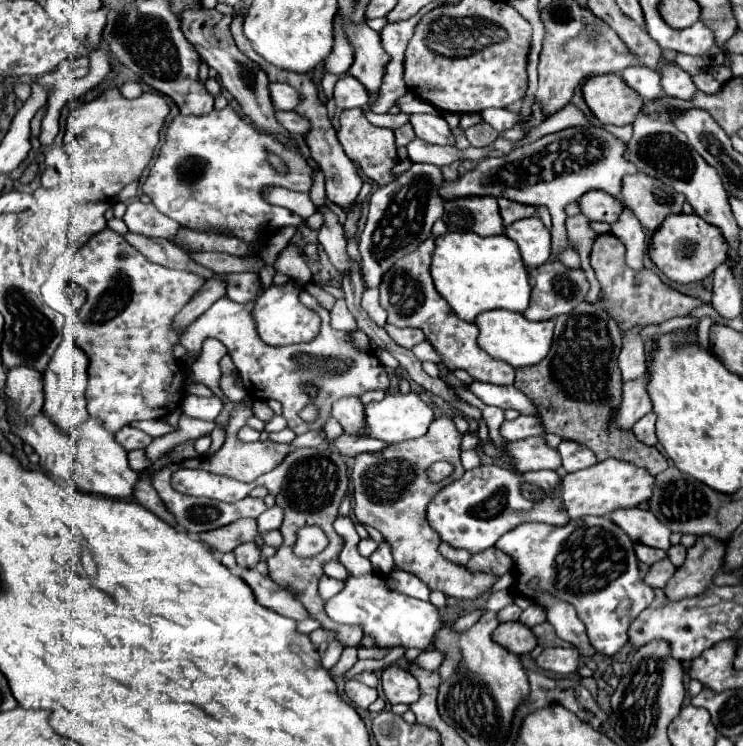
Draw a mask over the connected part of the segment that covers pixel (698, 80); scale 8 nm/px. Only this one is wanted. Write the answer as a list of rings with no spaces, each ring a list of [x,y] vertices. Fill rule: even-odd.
[[[697,74],[697,76],[693,76],[693,82],[701,92],[707,92],[707,94],[715,94],[721,88],[721,84],[717,80],[713,80],[709,74]]]

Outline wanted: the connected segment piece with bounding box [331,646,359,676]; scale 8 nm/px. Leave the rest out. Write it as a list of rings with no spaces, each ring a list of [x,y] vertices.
[[[349,646],[349,648],[345,648],[343,650],[343,656],[341,656],[341,660],[337,662],[337,666],[333,666],[331,668],[331,676],[339,676],[339,674],[345,674],[355,662],[357,662],[357,646]]]

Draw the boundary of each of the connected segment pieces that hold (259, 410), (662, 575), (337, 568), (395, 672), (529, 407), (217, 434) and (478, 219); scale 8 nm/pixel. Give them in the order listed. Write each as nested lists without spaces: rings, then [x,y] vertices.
[[[255,400],[255,404],[253,404],[253,414],[255,414],[259,420],[263,420],[263,422],[269,422],[269,420],[273,418],[273,412],[269,410],[269,406],[267,406],[265,400]]]
[[[659,560],[657,564],[653,564],[651,568],[649,568],[649,572],[645,574],[645,582],[647,584],[651,584],[653,588],[665,588],[665,584],[667,584],[667,580],[675,574],[675,566],[671,564],[671,560]]]
[[[327,562],[325,564],[325,574],[331,576],[331,578],[337,578],[337,580],[347,580],[349,578],[349,572],[341,562]]]
[[[393,664],[387,666],[381,674],[381,686],[385,692],[385,698],[391,704],[403,702],[403,704],[413,704],[419,698],[419,684],[417,680],[401,666]]]
[[[473,382],[471,392],[481,398],[485,404],[503,408],[503,410],[517,410],[519,414],[535,414],[535,404],[523,396],[515,386],[495,386],[495,384],[485,384],[485,382]]]
[[[216,424],[210,436],[212,439],[212,443],[209,448],[209,452],[207,452],[209,456],[211,456],[211,454],[215,454],[215,452],[217,452],[219,448],[221,448],[222,444],[225,441],[225,431],[223,430],[223,428],[221,428],[221,426]]]
[[[461,196],[445,202],[443,222],[451,232],[475,232],[479,236],[503,234],[503,220],[495,196]]]

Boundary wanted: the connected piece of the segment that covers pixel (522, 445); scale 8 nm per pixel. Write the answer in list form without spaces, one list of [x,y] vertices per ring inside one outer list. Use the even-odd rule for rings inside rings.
[[[531,436],[525,440],[509,442],[507,450],[515,462],[515,470],[519,472],[557,470],[561,466],[557,448],[549,448],[543,436]]]

